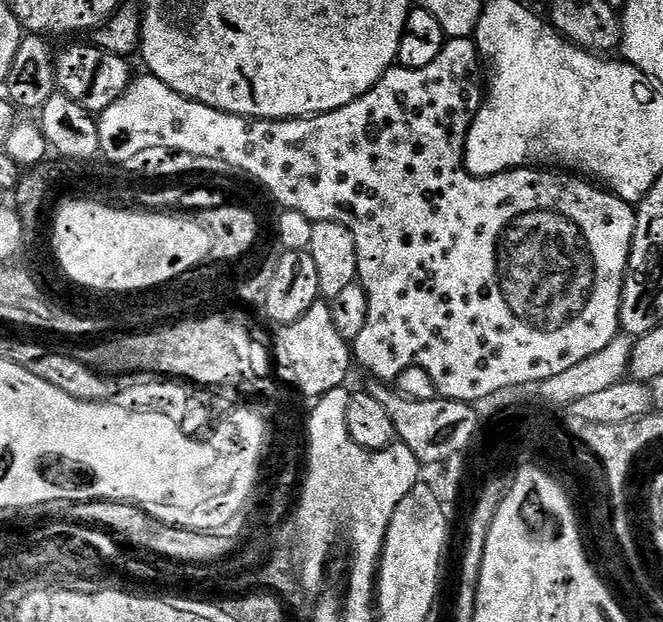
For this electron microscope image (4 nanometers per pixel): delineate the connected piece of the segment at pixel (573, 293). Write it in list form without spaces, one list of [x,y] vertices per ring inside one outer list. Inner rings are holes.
[[[532,208],[526,210],[526,220],[538,220],[538,230],[524,228],[524,224],[516,224],[514,228],[508,228],[506,232],[500,234],[496,242],[496,250],[500,254],[502,262],[502,292],[506,298],[506,304],[512,312],[524,314],[532,312],[538,308],[538,304],[546,302],[548,296],[554,296],[562,290],[560,296],[560,310],[568,310],[568,324],[576,314],[582,312],[584,308],[584,288],[586,288],[586,270],[588,270],[588,256],[590,256],[590,246],[586,242],[586,232],[584,228],[566,212],[556,210],[556,208]],[[554,232],[568,232],[568,252],[558,252],[558,242]],[[542,236],[544,236],[544,252],[558,252],[558,276],[550,276],[546,272],[546,256],[542,254]],[[566,270],[566,272],[564,272]],[[566,276],[566,278],[564,278]]]

